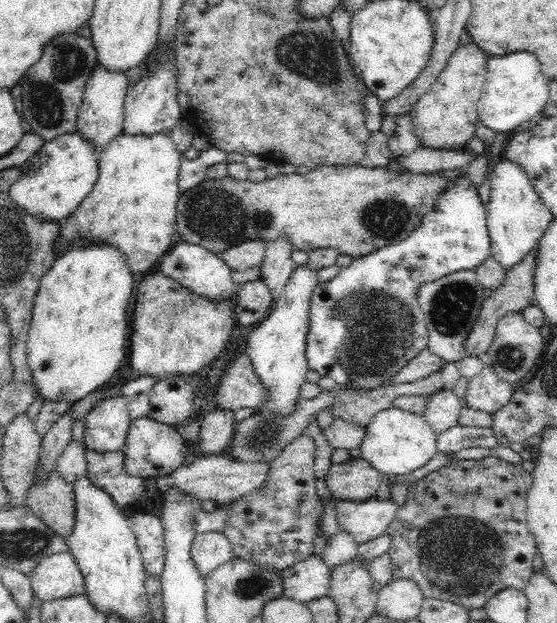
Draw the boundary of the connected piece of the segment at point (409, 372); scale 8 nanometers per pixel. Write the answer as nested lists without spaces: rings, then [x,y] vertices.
[[[427,348],[422,349],[416,356],[413,356],[402,368],[393,374],[388,385],[398,385],[404,382],[414,382],[419,378],[428,376],[428,373],[434,372],[444,364],[442,358],[432,354]]]

